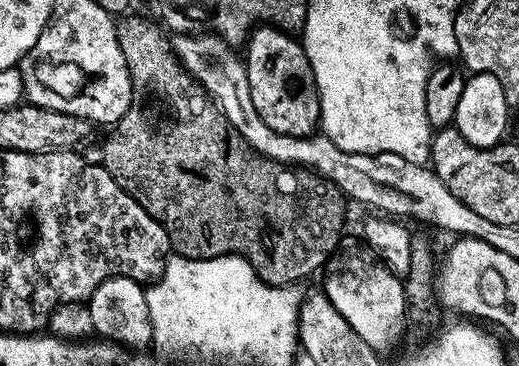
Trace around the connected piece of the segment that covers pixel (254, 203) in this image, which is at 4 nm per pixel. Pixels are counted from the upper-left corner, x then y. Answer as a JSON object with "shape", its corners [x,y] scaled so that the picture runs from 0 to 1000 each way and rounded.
{"shape":[[[237,44],[225,60],[225,71],[227,115],[231,134],[239,139],[239,167],[247,172],[247,205],[254,216],[254,281],[250,301],[229,325],[225,342],[218,344],[214,363],[220,366],[198,391],[193,445],[212,470],[216,489],[224,489],[224,500],[231,500],[239,525],[254,533],[254,544],[262,544],[262,555],[270,555],[270,566],[277,566],[277,577],[285,577],[285,587],[293,587],[293,598],[301,598],[318,620],[320,639],[328,648],[329,683],[345,702],[360,702],[364,713],[376,713],[378,708],[437,702],[439,694],[451,691],[457,702],[472,708],[497,746],[499,762],[518,779],[582,773],[574,768],[586,765],[595,746],[609,743],[613,732],[615,743],[645,699],[647,683],[653,678],[653,672],[649,675],[651,656],[659,648],[659,612],[667,604],[667,560],[671,563],[669,541],[659,519],[645,511],[632,486],[618,484],[601,462],[543,451],[539,443],[513,429],[507,418],[495,418],[468,374],[447,372],[447,355],[435,336],[434,314],[412,290],[412,273],[397,257],[389,230],[378,221],[374,208],[351,180],[333,139],[329,104],[318,101],[322,93],[316,87],[314,71],[310,66],[295,68],[293,60],[279,57],[274,46],[250,44]]]}

